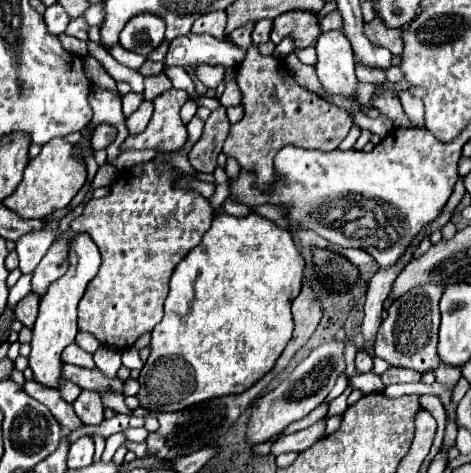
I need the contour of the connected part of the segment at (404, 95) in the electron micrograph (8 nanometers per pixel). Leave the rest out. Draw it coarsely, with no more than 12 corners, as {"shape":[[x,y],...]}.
{"shape":[[400,91],[406,115],[418,127],[424,127],[422,99],[410,91]]}

